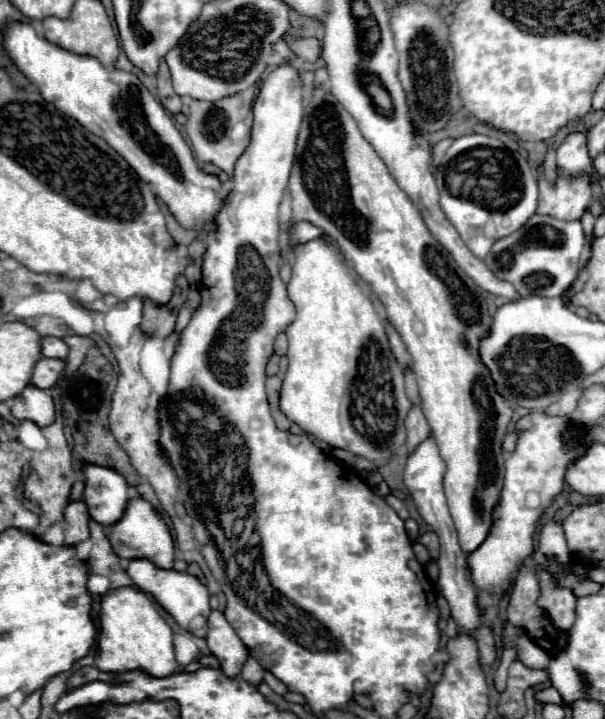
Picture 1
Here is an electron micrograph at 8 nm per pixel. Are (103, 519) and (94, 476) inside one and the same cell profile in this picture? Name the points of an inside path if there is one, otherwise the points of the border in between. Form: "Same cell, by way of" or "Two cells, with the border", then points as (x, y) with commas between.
Same cell, by way of (107, 515), (116, 493), (109, 478)

